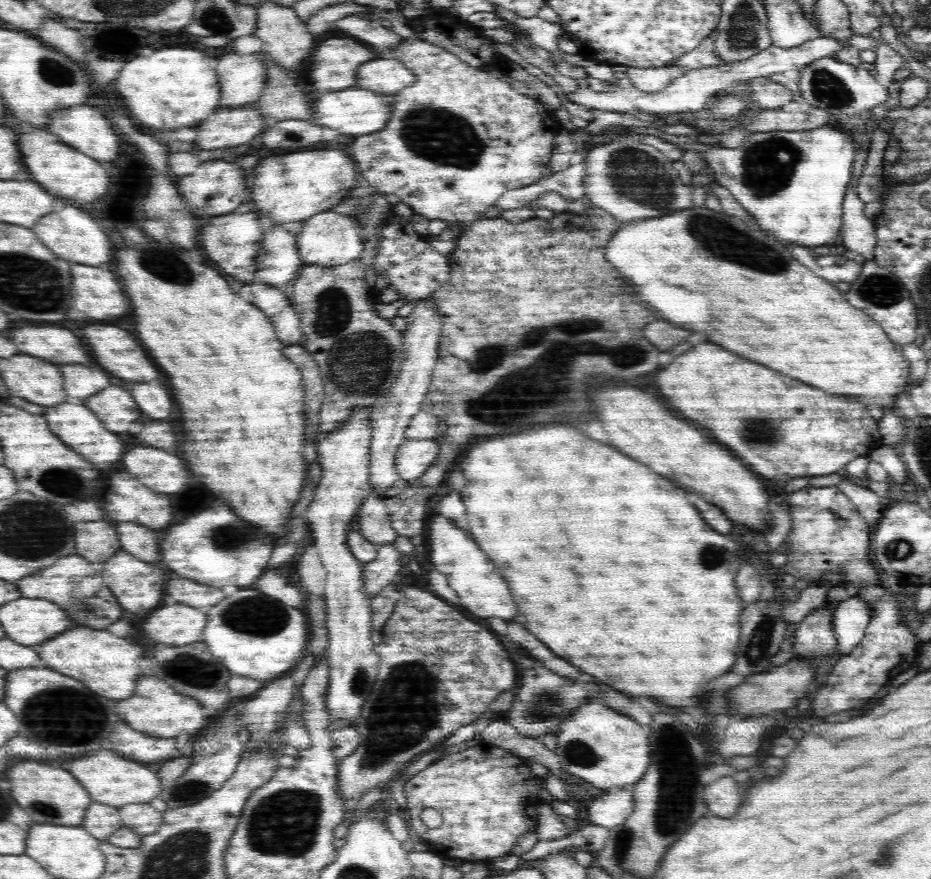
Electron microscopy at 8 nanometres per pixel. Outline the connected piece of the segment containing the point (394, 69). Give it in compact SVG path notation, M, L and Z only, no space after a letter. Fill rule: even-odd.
M388 56L366 62L357 70L358 86L366 90L390 94L410 87L417 80L416 74L398 59Z

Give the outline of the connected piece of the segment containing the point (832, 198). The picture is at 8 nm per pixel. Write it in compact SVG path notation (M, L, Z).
M826 126L812 130L754 132L742 146L731 148L706 148L698 146L698 154L715 172L715 180L728 188L732 196L756 219L756 229L788 245L811 249L827 246L838 240L843 225L843 202L852 178L854 148L850 141Z

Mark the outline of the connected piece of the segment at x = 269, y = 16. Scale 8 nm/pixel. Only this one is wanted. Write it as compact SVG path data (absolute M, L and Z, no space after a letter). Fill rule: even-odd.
M264 2L257 9L257 30L255 34L262 40L262 53L270 55L278 65L290 72L298 72L298 68L312 56L314 48L314 34L312 34L304 21L300 20L298 13L290 7ZM302 38L302 40L294 40Z

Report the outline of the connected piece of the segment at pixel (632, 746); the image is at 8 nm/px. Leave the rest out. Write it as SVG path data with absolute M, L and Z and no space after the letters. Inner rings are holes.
M598 702L580 706L572 716L560 724L556 734L555 754L559 764L571 775L598 789L620 790L645 777L650 764L648 736L644 728L628 716L622 716Z

